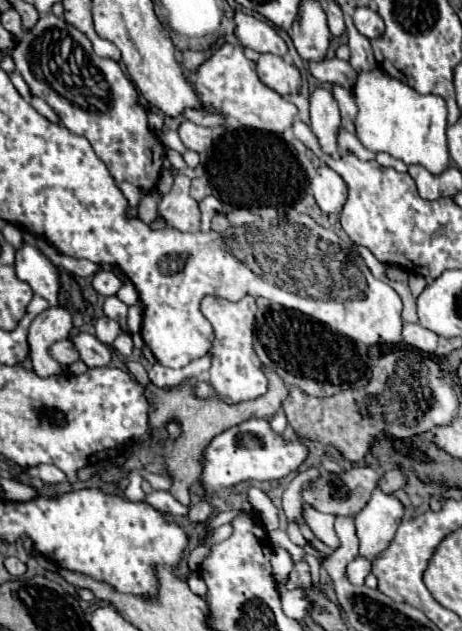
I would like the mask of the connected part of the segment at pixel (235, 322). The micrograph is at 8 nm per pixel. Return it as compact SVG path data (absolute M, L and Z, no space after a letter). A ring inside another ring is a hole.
M246 295L240 301L228 301L224 297L204 297L200 301L200 311L214 327L214 343L208 353L212 359L208 375L212 391L224 403L242 403L264 395L268 391L268 379L252 345L254 315L258 311L256 299L252 295Z

